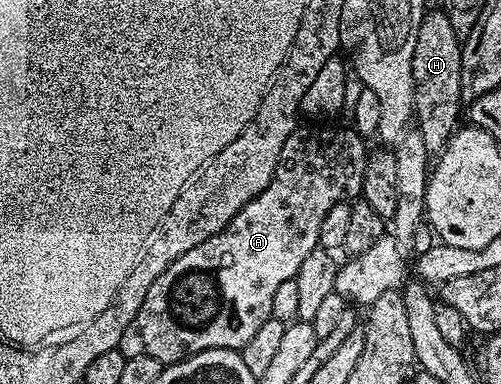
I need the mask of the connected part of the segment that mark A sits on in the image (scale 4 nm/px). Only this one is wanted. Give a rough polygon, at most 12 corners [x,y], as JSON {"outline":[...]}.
{"outline":[[304,125],[151,283],[122,355],[239,351],[360,198],[366,138]]}

